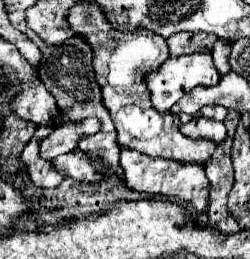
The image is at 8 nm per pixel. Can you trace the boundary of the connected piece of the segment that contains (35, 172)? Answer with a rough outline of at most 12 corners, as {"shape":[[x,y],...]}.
{"shape":[[39,125],[23,149],[23,163],[37,187],[57,187],[63,173],[39,155],[39,143],[55,129]]}

